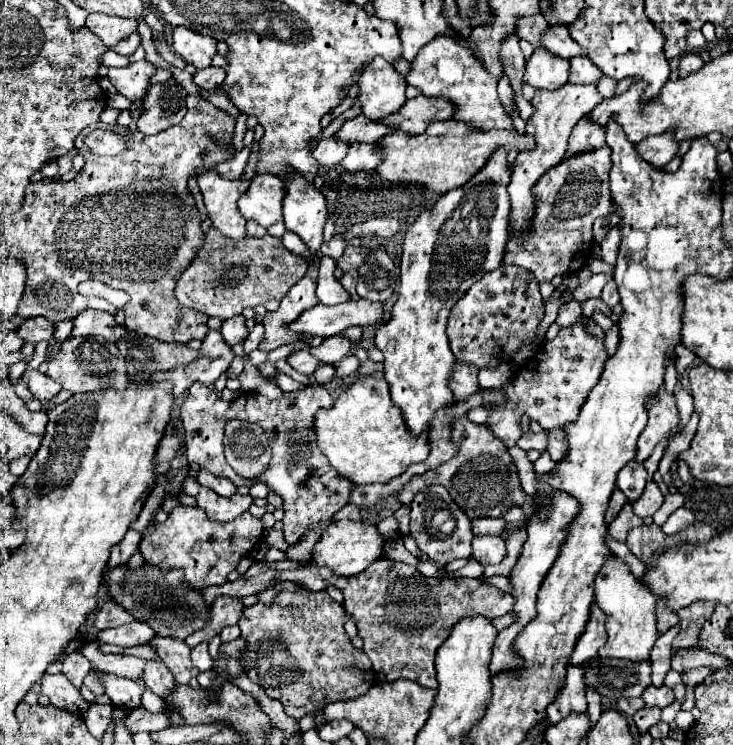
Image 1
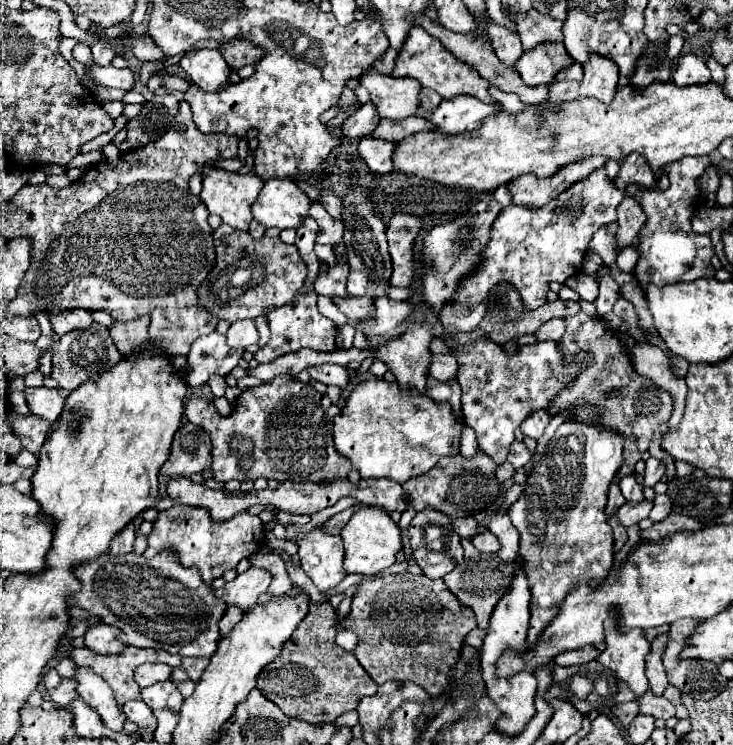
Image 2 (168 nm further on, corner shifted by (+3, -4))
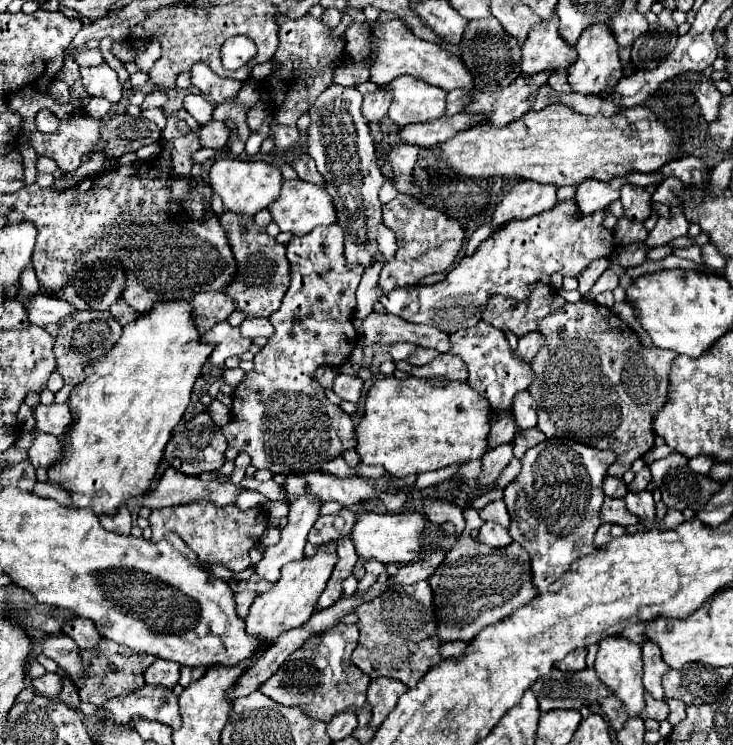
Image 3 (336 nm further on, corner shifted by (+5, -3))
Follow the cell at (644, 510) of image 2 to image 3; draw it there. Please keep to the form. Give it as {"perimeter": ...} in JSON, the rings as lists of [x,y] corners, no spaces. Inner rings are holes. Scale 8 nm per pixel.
{"perimeter":[[[607,497],[601,507],[601,521],[603,523],[615,523],[615,525],[635,525],[639,519],[627,511],[623,499],[611,499]]]}

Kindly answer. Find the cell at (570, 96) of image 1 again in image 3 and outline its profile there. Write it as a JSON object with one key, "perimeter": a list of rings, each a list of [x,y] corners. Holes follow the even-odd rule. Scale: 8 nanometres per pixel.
{"perimeter":[[[591,25],[581,35],[581,41],[577,41],[577,53],[579,59],[567,69],[568,81],[574,92],[585,93],[585,95],[599,95],[607,89],[613,89],[617,81],[623,77],[621,63],[619,63],[619,49],[617,41],[613,41],[613,33],[609,33],[603,25]]]}

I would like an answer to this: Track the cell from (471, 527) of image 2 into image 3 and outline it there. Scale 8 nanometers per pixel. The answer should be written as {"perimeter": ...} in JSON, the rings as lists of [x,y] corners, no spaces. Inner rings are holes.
{"perimeter":[[[425,499],[425,513],[433,523],[445,523],[445,521],[453,523],[457,539],[460,537],[465,527],[465,517],[457,505],[451,505],[447,501],[437,501],[437,499]]]}

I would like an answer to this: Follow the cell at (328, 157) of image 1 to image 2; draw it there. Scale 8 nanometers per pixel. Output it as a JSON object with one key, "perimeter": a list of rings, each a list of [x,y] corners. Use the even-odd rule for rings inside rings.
{"perimeter":[[[367,102],[367,104],[363,104],[357,112],[353,112],[353,114],[345,120],[341,134],[343,134],[345,138],[369,136],[369,134],[375,130],[375,126],[379,124],[379,120],[381,120],[381,116],[375,114],[375,106],[373,106],[371,102]]]}

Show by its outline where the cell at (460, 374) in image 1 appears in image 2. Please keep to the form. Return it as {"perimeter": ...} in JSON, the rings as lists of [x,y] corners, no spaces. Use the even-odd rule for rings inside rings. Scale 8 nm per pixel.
{"perimeter":[[[433,354],[429,374],[441,382],[447,382],[457,376],[457,368],[459,368],[459,364],[453,354]]]}

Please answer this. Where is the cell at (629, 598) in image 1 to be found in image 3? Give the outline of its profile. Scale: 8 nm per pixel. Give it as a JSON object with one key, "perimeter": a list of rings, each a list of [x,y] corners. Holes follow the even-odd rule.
{"perimeter":[[[607,637],[599,643],[595,671],[599,679],[613,691],[617,699],[627,705],[629,717],[639,715],[645,709],[645,687],[643,687],[643,661],[641,661],[641,647],[627,637]]]}

